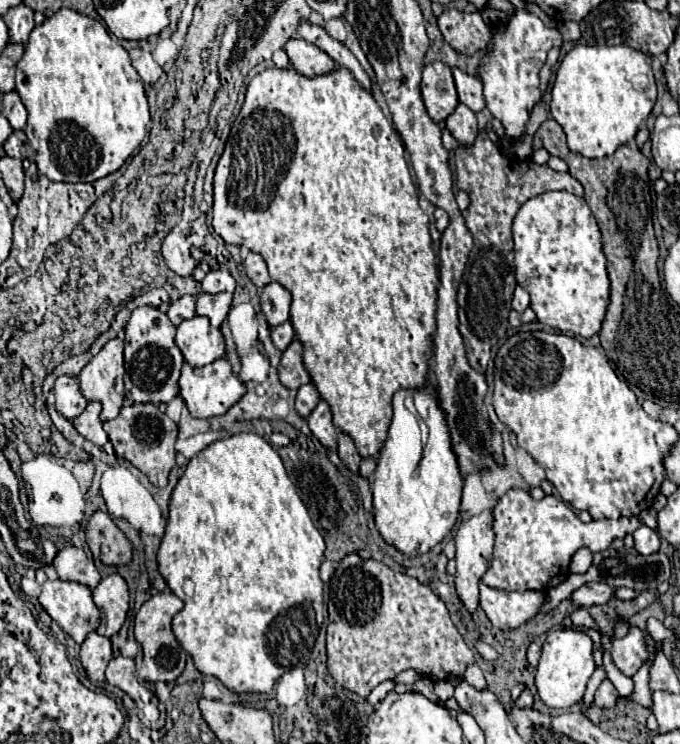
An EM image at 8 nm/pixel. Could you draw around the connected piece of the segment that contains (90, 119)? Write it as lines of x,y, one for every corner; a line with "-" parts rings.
60,8
54,16
46,18
40,26
36,26
30,32
30,40
24,46
24,56
20,58
18,66
16,66
16,92
20,94
26,110
28,110
28,126
24,128
34,152
36,152
36,164
38,170
48,176
54,182
94,182
98,178
104,178
112,172
116,172
126,158
142,144
146,132
148,132
148,122
150,122
150,114
148,114
148,102
146,102
146,94
144,94
144,84
140,80
140,74
132,68
130,56
128,52
120,46
120,42
110,36
110,32
94,18
88,18
84,14
78,14
76,10
70,8

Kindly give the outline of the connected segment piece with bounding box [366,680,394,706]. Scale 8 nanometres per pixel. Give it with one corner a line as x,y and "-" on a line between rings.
386,680
386,682
378,684
378,686
370,692
370,696
368,696
366,700
374,706
374,704
378,704
378,702
380,702
380,700
382,700
382,698
392,690
392,688
394,688
394,682
392,682
392,680

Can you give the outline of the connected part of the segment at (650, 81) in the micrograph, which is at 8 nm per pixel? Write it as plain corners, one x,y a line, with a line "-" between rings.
576,44
560,62
552,84
550,114
562,126
568,136
568,148
586,158
604,158
618,146
634,140
638,124
644,122
656,102
656,82
648,62
648,56
632,50
626,44
620,46
586,46

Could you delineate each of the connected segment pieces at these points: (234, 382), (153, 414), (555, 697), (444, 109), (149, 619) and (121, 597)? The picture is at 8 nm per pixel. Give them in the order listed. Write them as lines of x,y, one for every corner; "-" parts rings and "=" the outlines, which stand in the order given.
218,358
208,366
202,368
194,368
190,364
182,366
182,374
178,380
178,396
186,402
190,414
194,418
212,418
212,416
222,416
228,412
228,408
232,408
242,394
246,392
246,386
236,378
236,374
232,372
230,364
226,358
=
126,402
122,412
114,418
104,422
104,430
114,446
116,456
128,460
140,472
148,476
154,486
164,488
168,484
168,474
174,468
174,442
178,436
176,422
172,422
164,412
160,412
154,404
132,404
=
552,630
542,646
542,658
536,668
534,684
540,700
548,708
570,708
584,696
586,682
592,676
596,664
592,660
592,640
582,630
=
432,62
424,66
420,92
424,106
434,122
444,122
458,104
454,78
444,62
=
160,592
154,594
150,600
142,604
134,618
134,638
136,642
142,644
144,658
142,658
142,668
140,668
140,680
146,682
174,682
186,664
186,652
180,648
178,640
174,638
174,632
170,628
170,622
176,612
180,612
184,602
174,596
172,592
=
110,574
102,578
102,582
92,590
92,598
102,614
102,622
96,632
108,638
118,634
120,626
126,620
128,598
130,598
124,578
118,574

